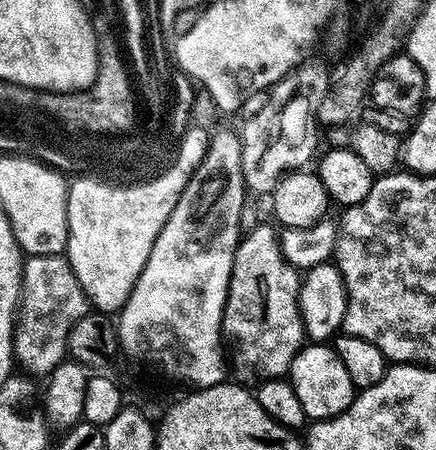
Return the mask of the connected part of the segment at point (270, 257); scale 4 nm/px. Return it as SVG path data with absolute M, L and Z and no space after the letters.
M259 223L256 229L243 235L236 247L228 297L224 303L222 336L230 345L230 372L245 386L287 377L292 359L306 340L300 317L302 276L283 256L277 229L269 224Z

